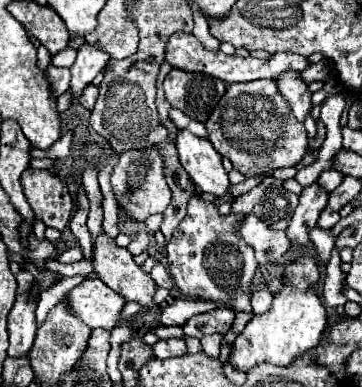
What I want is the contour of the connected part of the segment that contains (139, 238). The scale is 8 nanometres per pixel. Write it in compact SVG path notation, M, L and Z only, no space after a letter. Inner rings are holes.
M142 231L142 233L138 233L138 235L136 235L136 239L132 239L132 243L128 245L128 249L132 249L132 253L134 253L134 257L136 257L136 255L140 255L142 251L146 251L148 241L150 241L148 233L146 233L146 231Z

